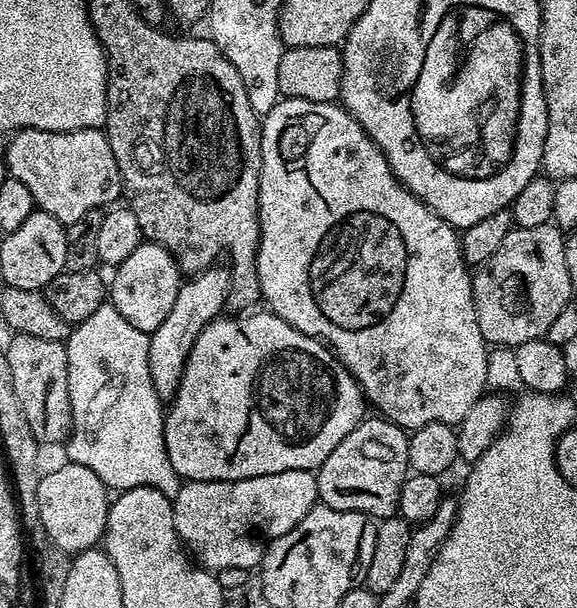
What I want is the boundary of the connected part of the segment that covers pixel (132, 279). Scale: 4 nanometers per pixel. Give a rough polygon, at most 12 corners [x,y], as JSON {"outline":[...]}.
{"outline":[[143,242],[116,265],[107,296],[136,329],[171,314],[183,272]]}

